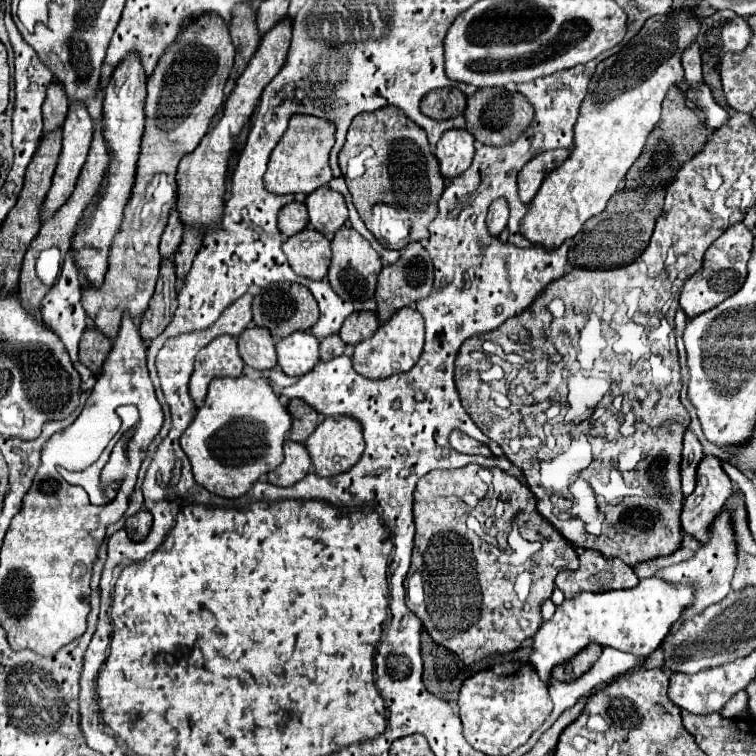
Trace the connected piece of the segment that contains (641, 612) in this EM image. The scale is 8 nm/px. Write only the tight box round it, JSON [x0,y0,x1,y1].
[529,578,695,682]

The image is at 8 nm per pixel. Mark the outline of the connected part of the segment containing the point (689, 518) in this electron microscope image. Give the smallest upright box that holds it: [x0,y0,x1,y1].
[681,456,733,544]

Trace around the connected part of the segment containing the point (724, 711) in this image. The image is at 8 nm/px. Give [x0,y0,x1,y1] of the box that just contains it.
[721,690,749,718]

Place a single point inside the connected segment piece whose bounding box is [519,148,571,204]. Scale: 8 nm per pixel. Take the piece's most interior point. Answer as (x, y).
(532, 174)

